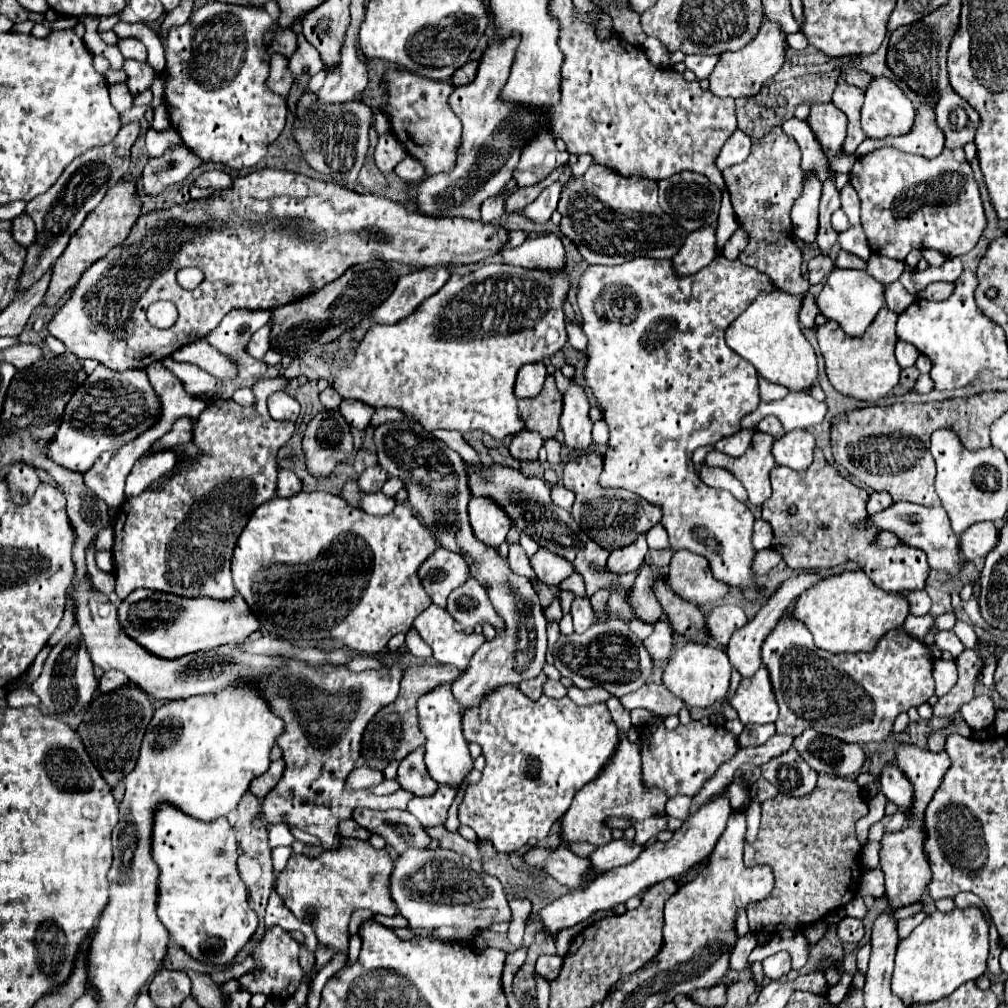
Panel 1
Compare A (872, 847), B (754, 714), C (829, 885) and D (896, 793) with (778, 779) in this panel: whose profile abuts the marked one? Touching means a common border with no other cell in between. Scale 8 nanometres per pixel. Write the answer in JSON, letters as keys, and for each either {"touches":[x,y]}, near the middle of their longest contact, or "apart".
{"A":"apart","B":"apart","C":{"touches":[802,794]},"D":"apart"}

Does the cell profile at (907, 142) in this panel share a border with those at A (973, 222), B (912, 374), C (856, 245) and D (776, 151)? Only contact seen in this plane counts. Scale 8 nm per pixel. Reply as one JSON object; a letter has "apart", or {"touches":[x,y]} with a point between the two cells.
{"A":{"touches":[902,151]},"B":"apart","C":"apart","D":"apart"}

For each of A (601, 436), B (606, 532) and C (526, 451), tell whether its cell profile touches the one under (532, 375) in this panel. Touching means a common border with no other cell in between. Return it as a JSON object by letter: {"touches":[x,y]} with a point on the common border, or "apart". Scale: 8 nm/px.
{"A":"apart","B":"apart","C":"apart"}

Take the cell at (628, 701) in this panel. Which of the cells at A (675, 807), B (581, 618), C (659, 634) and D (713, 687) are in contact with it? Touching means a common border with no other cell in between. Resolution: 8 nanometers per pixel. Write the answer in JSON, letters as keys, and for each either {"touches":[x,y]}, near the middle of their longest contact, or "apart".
{"A":"apart","B":"apart","C":{"touches":[654,683]},"D":{"touches":[675,695]}}

